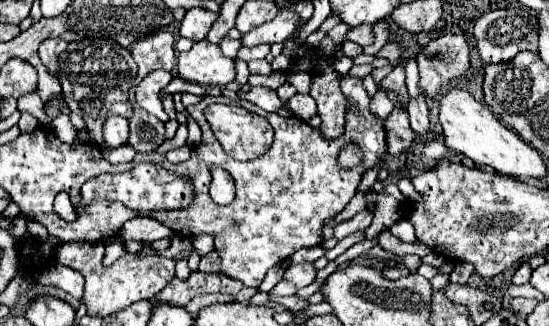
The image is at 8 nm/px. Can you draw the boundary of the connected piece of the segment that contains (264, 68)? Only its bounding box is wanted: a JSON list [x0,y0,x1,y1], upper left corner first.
[248,60,274,75]

